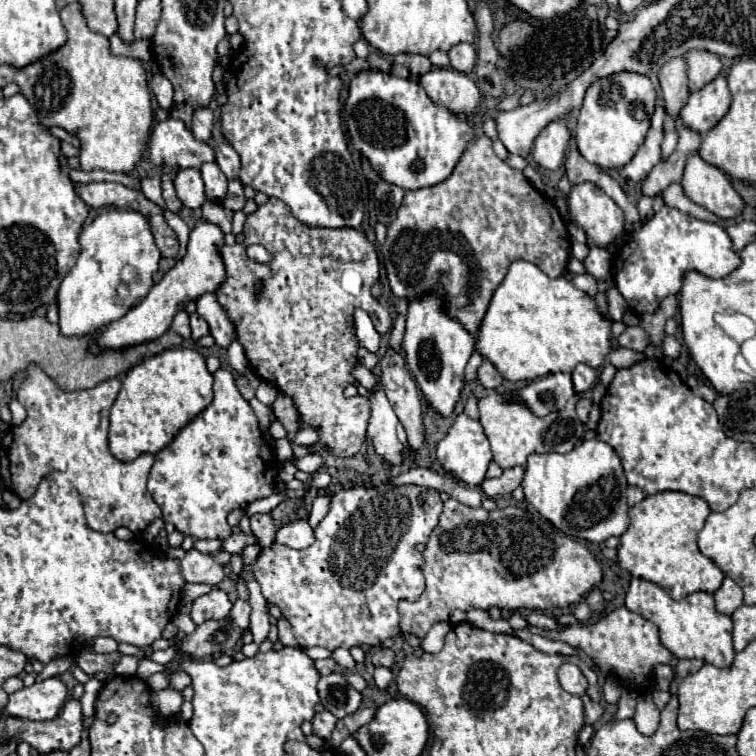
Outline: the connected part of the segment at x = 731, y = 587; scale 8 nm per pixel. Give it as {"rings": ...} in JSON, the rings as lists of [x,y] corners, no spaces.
{"rings":[[[724,577],[722,587],[714,593],[716,611],[724,615],[732,615],[742,605],[742,589],[730,577]]]}

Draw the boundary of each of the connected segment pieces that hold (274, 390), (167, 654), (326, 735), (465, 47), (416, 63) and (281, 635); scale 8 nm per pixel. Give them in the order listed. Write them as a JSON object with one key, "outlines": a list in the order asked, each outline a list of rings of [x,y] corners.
{"outlines":[[[[262,381],[260,387],[258,387],[258,391],[256,391],[256,399],[262,401],[264,405],[272,407],[272,403],[276,401],[276,397],[278,397],[278,387],[276,387],[274,383],[266,383],[266,381]]],[[[174,645],[168,647],[168,649],[164,649],[164,651],[152,651],[150,655],[146,655],[146,659],[154,661],[154,663],[160,663],[160,665],[170,663],[174,657],[176,657],[176,647]]],[[[324,711],[324,713],[316,713],[316,717],[314,717],[314,721],[312,721],[312,729],[314,729],[314,735],[318,735],[318,737],[322,737],[322,739],[330,739],[330,735],[332,735],[332,731],[334,731],[334,727],[336,727],[336,717],[334,715],[330,715],[328,711]]],[[[458,43],[450,51],[450,65],[460,73],[470,73],[476,65],[476,49],[470,43]]],[[[400,53],[400,55],[394,55],[394,63],[404,65],[414,77],[420,77],[426,71],[432,69],[430,59],[426,55],[416,55],[416,53]]],[[[280,619],[278,621],[278,639],[284,647],[298,647],[296,639],[294,639],[294,633],[292,633],[292,627],[286,619]]]]}

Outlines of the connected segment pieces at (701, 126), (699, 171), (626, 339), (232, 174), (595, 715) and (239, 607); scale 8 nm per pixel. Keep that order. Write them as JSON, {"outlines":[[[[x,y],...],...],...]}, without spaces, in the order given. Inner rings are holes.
{"outlines":[[[[718,75],[712,83],[708,83],[700,91],[690,93],[690,99],[680,111],[680,119],[692,131],[704,135],[726,115],[730,103],[732,97],[730,97],[728,83],[722,75]]],[[[698,153],[688,155],[680,185],[690,201],[722,219],[734,219],[744,209],[744,201],[734,191],[724,171],[702,161]]],[[[628,327],[618,337],[620,347],[628,347],[628,349],[634,349],[634,351],[644,351],[648,347],[648,343],[650,343],[650,339],[648,339],[648,335],[642,327]]],[[[222,143],[222,145],[216,147],[216,163],[220,165],[220,169],[228,177],[228,181],[238,177],[238,173],[240,173],[240,157],[232,149],[230,143]]],[[[584,697],[584,721],[586,725],[594,725],[602,717],[600,703],[590,703],[588,697]]],[[[238,599],[230,611],[230,619],[234,619],[234,623],[238,623],[238,627],[248,629],[248,617],[250,617],[250,605],[248,601]]]]}

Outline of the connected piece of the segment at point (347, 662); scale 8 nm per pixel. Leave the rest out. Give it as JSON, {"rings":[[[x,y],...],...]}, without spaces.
{"rings":[[[334,649],[334,651],[332,651],[332,657],[336,659],[336,663],[338,663],[342,669],[354,669],[354,667],[356,667],[356,661],[352,659],[352,655],[350,655],[348,649]]]}

